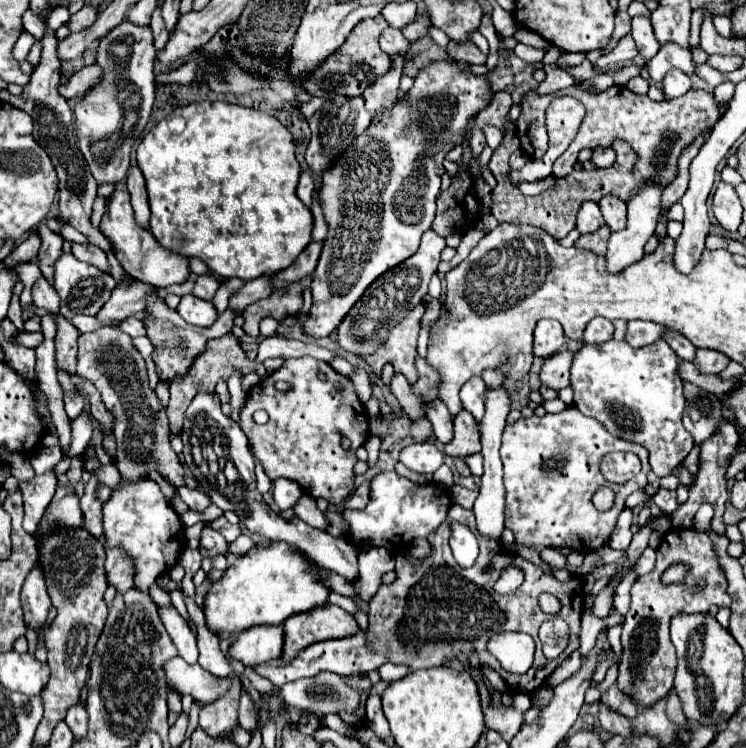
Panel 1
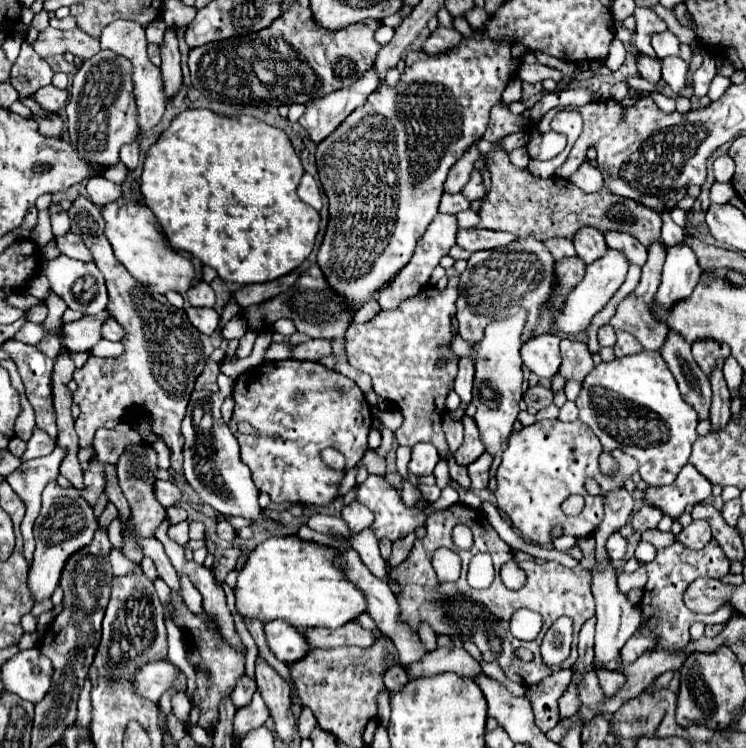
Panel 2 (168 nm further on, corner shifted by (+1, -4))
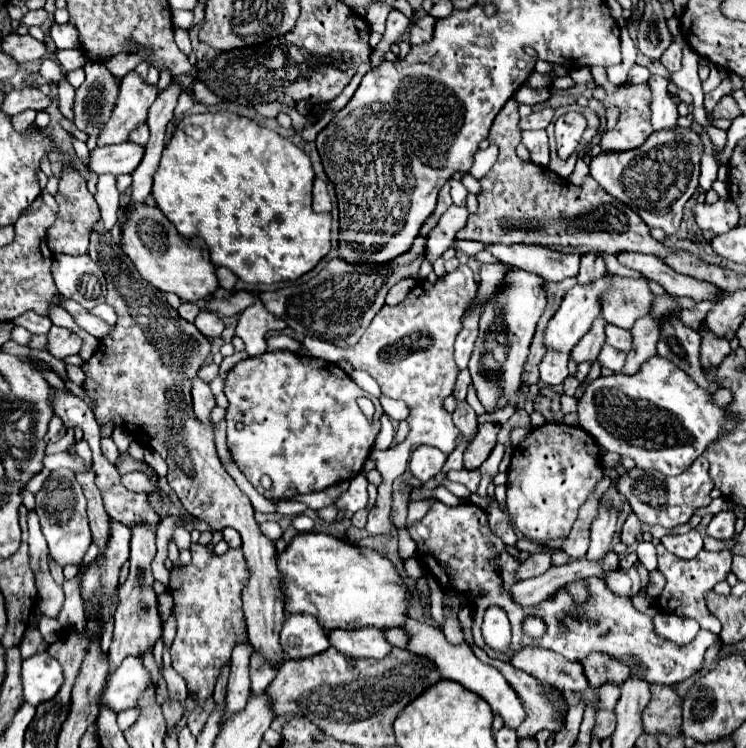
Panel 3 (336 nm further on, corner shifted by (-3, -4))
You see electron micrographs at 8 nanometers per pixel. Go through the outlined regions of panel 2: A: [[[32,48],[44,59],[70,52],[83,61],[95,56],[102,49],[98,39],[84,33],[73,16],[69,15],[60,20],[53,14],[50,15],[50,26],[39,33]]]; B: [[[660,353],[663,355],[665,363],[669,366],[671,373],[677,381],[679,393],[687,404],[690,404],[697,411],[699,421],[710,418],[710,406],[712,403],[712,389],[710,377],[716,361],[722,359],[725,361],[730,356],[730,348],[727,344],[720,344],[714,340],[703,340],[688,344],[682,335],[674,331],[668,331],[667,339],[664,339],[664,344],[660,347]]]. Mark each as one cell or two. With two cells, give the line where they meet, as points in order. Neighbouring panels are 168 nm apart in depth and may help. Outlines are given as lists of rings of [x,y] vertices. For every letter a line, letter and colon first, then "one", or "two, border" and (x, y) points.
A: two, border (50, 26), (59, 29), (71, 29), (77, 26)
B: two, border (692, 345), (690, 351), (694, 361), (709, 377)

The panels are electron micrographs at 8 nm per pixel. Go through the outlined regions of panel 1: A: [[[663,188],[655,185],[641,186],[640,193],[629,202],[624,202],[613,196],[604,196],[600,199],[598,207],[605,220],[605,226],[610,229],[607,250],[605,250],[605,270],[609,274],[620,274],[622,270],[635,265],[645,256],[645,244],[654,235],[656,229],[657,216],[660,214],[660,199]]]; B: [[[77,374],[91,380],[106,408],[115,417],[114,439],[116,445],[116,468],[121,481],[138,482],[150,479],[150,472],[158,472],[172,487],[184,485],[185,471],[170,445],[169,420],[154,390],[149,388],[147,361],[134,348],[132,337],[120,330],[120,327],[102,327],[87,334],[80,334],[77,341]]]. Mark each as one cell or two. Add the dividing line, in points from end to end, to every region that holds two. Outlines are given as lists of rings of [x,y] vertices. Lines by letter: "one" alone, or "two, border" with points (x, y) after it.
A: two, border (627, 203), (625, 226), (611, 233)
B: one

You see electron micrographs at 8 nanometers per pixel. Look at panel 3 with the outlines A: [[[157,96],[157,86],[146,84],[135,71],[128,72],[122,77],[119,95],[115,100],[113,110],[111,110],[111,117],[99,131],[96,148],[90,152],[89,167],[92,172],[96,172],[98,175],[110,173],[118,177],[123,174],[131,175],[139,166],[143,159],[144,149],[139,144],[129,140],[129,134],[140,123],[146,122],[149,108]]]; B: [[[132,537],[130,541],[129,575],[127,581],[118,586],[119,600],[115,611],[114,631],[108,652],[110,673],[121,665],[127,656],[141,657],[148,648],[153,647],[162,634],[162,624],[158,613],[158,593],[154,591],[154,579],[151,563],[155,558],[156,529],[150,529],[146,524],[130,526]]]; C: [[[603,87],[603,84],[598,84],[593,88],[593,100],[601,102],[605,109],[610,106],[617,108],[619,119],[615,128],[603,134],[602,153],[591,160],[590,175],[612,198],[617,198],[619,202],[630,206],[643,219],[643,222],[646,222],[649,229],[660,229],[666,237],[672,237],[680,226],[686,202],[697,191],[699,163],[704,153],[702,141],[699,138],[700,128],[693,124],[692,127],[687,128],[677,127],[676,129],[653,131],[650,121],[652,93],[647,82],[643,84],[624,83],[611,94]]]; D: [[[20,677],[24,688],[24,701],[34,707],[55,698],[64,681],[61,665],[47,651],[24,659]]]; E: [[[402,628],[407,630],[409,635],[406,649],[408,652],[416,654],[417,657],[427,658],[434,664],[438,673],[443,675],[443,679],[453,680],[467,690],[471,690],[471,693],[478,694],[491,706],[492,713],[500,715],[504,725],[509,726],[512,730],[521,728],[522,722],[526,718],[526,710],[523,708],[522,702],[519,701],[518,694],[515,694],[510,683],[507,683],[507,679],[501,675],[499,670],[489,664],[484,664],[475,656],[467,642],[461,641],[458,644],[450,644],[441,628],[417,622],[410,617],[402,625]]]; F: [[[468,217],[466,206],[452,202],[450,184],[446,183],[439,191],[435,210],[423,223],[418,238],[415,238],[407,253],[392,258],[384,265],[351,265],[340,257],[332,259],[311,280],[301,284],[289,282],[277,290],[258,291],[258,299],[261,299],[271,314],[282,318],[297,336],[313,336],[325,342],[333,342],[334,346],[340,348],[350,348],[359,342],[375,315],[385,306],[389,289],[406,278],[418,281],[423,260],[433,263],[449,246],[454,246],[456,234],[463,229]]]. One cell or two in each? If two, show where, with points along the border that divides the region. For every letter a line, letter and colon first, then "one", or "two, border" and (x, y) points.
A: two, border (128, 139), (119, 143), (96, 147)
B: one
C: two, border (653, 131), (638, 147), (602, 152)
D: one
E: one
F: two, border (453, 203), (440, 216), (427, 234), (424, 251), (426, 258)

